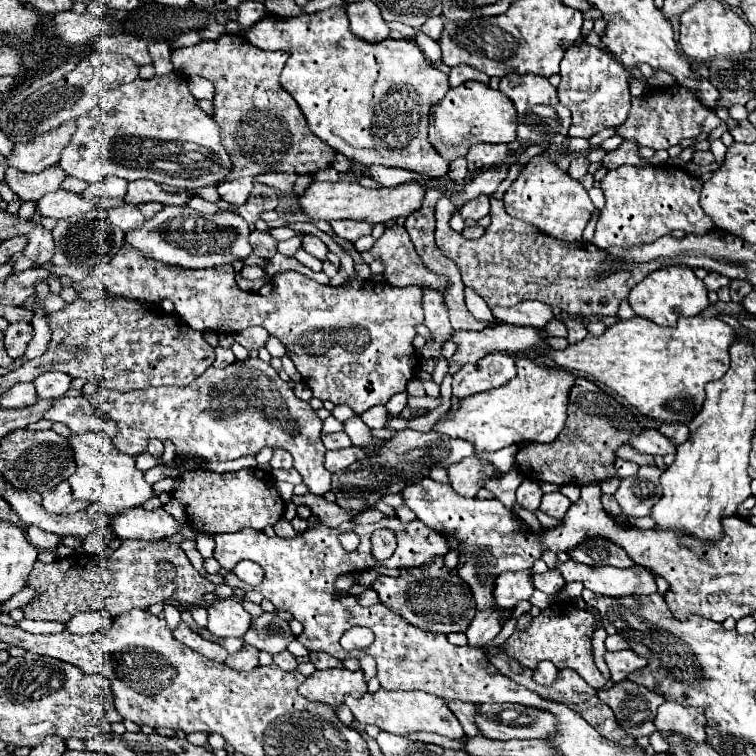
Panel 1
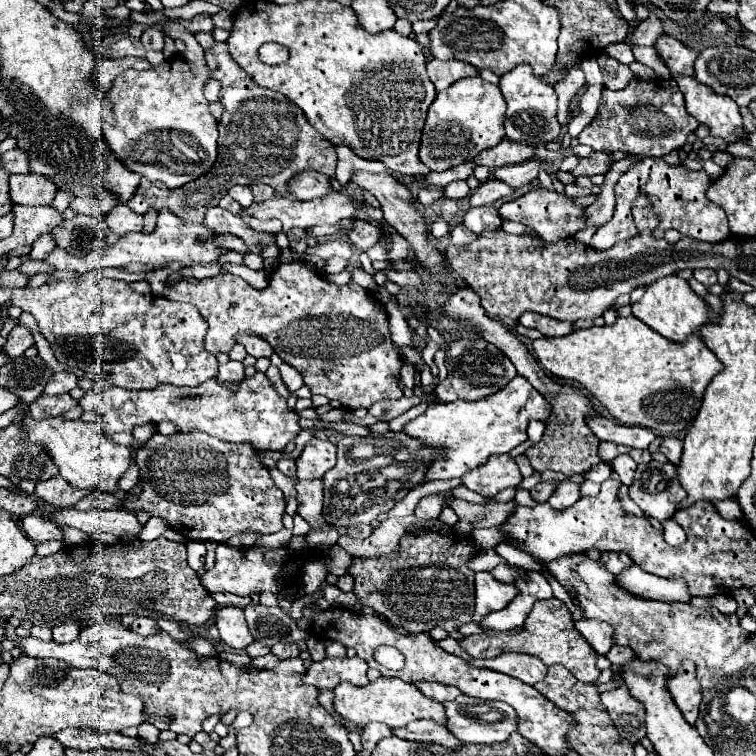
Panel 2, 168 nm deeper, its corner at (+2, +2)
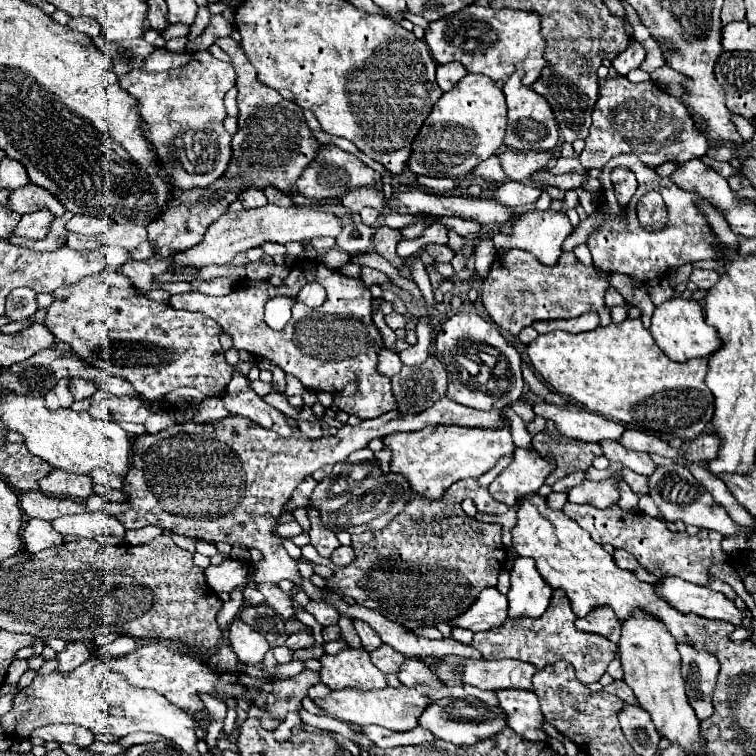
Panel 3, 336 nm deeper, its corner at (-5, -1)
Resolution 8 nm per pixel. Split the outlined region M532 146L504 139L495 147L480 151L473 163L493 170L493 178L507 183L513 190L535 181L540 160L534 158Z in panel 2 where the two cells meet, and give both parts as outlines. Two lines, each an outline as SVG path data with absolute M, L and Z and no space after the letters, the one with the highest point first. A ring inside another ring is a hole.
M504 139L495 147L480 151L473 163L475 163L475 166L486 165L491 170L497 170L502 166L515 166L516 163L527 162L528 159L534 158L534 156L532 146Z
M530 158L527 162L516 163L515 166L502 166L493 170L493 178L507 183L513 190L535 181L540 170L540 160Z

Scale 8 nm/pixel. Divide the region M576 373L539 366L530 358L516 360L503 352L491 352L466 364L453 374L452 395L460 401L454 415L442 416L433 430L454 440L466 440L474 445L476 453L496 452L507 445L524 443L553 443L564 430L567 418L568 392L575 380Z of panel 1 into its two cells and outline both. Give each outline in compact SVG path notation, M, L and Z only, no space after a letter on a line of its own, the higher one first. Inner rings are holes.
M491 352L464 365L453 374L452 395L462 399L500 387L516 377L515 360L509 354Z
M530 358L515 360L517 375L498 388L476 393L473 396L459 399L458 411L454 415L442 416L434 425L433 430L447 435L454 440L466 440L474 445L476 453L484 451L496 452L507 445L524 443L553 443L556 437L564 430L567 418L568 392L573 385L576 373L539 366Z

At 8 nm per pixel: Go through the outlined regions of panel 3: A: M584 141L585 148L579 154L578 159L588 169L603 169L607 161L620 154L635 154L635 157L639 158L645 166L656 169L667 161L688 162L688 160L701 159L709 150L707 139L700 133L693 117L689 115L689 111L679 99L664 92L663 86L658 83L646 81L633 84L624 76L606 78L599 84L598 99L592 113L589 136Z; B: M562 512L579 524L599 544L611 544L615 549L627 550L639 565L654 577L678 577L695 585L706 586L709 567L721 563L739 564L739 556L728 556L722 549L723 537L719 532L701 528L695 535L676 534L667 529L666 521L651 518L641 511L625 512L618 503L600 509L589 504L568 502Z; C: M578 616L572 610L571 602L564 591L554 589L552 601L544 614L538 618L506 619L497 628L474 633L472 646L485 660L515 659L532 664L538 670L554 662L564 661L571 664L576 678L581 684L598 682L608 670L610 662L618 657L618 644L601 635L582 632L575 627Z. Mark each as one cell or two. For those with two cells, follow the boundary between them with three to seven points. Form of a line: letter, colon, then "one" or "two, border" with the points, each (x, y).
A: one
B: one
C: one

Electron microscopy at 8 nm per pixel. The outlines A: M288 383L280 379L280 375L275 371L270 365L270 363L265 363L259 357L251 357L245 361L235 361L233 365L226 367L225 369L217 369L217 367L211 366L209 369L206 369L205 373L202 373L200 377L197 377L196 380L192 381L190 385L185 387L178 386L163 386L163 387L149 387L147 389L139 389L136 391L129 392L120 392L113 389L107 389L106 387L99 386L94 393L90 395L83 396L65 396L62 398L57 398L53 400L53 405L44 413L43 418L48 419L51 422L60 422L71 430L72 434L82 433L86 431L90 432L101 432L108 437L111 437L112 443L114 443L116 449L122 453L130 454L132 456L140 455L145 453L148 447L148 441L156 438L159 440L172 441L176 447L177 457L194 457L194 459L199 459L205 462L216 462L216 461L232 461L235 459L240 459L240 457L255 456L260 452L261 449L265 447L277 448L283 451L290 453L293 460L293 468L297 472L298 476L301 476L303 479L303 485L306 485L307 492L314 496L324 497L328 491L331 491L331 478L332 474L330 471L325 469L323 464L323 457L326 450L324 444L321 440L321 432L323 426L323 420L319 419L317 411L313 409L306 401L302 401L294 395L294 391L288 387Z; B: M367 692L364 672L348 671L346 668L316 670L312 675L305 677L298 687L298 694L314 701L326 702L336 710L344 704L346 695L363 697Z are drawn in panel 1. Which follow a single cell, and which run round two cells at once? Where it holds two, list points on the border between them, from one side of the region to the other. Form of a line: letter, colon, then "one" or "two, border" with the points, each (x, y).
A: two, border (85, 395), (85, 398), (100, 415), (108, 416), (114, 422), (117, 431), (111, 438)
B: one

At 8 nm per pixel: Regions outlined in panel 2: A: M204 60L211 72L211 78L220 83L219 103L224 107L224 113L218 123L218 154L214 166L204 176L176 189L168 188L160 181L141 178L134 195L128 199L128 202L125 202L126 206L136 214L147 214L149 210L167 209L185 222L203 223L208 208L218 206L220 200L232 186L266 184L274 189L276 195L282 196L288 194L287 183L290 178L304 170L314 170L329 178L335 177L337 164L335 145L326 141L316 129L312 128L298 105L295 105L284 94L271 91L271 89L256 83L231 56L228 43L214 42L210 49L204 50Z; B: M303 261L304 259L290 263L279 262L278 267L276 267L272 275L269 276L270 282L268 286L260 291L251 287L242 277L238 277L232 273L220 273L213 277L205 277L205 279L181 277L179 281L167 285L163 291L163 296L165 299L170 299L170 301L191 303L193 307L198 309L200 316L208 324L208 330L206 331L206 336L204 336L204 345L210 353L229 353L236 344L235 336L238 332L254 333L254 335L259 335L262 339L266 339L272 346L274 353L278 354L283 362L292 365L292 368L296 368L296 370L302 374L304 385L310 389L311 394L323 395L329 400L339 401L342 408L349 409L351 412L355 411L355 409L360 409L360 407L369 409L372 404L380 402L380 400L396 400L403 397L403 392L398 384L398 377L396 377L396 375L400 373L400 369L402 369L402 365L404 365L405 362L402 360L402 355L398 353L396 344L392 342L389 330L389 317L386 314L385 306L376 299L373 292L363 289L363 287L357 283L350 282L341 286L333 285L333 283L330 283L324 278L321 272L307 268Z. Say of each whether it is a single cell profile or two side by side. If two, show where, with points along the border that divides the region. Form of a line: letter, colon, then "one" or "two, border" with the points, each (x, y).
A: one
B: one

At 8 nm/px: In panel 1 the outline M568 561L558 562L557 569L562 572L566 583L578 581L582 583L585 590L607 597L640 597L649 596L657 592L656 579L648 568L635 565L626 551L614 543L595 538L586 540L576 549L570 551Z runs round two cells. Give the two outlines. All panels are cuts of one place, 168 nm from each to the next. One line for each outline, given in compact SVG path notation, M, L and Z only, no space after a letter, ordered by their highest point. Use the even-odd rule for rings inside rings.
M601 538L583 541L569 555L575 562L591 567L612 566L627 569L634 565L634 561L631 561L622 547Z
M573 559L558 562L556 567L566 581L578 581L585 590L607 597L640 597L657 592L656 579L648 568L633 565L627 569L605 566L591 567Z

